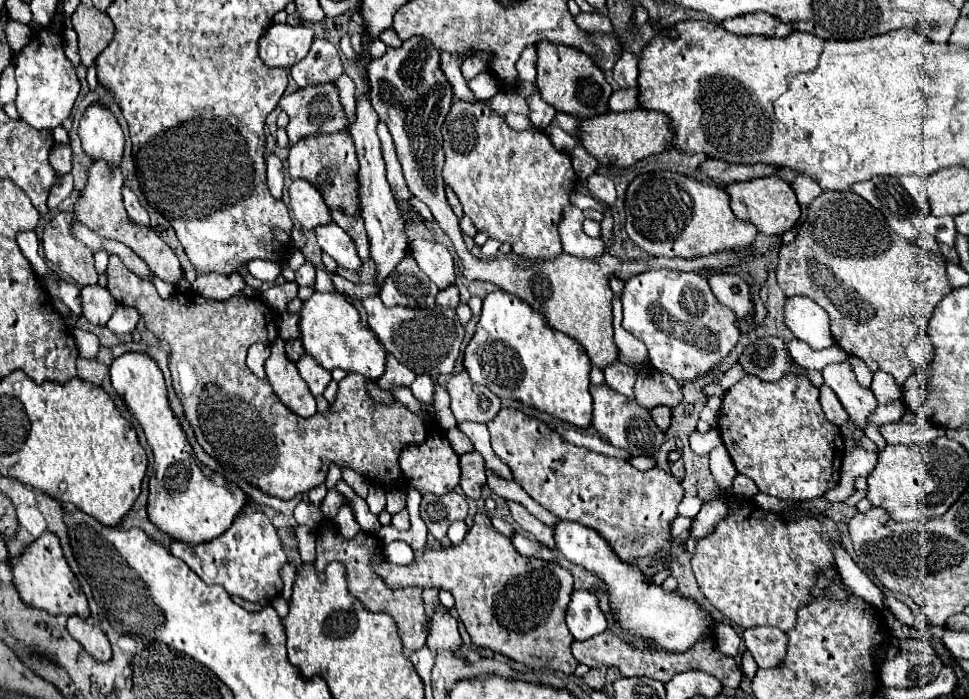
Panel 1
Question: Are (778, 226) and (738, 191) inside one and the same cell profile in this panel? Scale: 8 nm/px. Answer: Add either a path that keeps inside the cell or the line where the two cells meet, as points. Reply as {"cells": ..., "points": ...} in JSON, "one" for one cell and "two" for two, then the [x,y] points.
{"cells":"one","points":[[761,209]]}

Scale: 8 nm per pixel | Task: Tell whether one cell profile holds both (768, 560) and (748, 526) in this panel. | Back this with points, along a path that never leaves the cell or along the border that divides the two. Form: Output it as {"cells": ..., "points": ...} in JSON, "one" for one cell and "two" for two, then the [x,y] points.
{"cells":"one","points":[[750,549]]}

